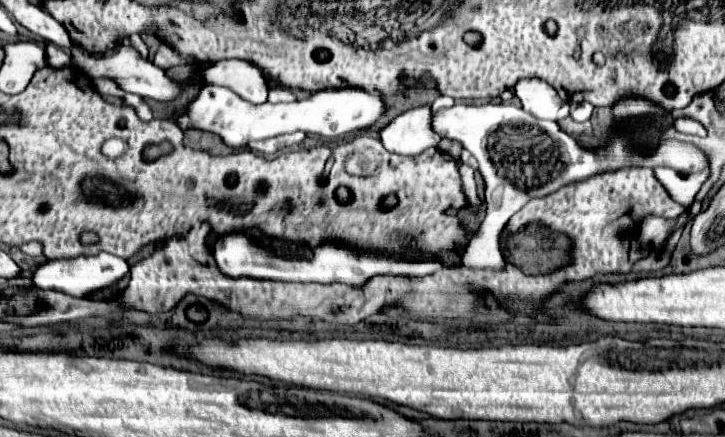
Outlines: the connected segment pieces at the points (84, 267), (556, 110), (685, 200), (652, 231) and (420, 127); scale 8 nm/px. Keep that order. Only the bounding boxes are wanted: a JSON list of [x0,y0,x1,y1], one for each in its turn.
[[33,252,129,298],[515,78,569,120],[655,168,709,208],[641,216,675,248],[381,106,439,156]]

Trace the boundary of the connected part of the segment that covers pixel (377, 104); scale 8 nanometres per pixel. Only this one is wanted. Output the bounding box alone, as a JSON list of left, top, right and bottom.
[175,84,385,148]

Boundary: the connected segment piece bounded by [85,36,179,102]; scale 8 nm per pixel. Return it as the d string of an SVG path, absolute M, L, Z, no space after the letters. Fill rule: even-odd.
M119 36L119 48L111 48L103 54L91 54L87 56L85 60L85 70L89 74L91 80L97 80L97 78L109 78L113 80L121 90L125 92L131 92L131 94L139 94L143 98L153 98L153 100L159 100L159 102L165 102L165 100L173 100L177 94L179 94L179 84L171 82L165 72L161 68L157 68L153 62L145 60L133 46L131 46L131 40L129 36Z

